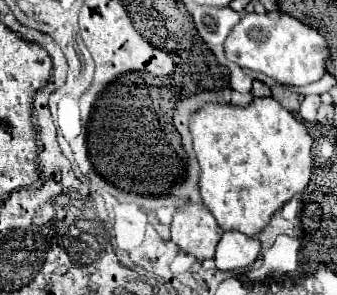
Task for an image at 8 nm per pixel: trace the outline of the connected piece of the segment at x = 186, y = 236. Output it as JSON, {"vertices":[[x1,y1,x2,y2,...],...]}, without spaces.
{"vertices":[[185,205,177,209,171,223,171,241,183,251,199,261,215,259,215,247,223,231,207,211,207,207]]}

